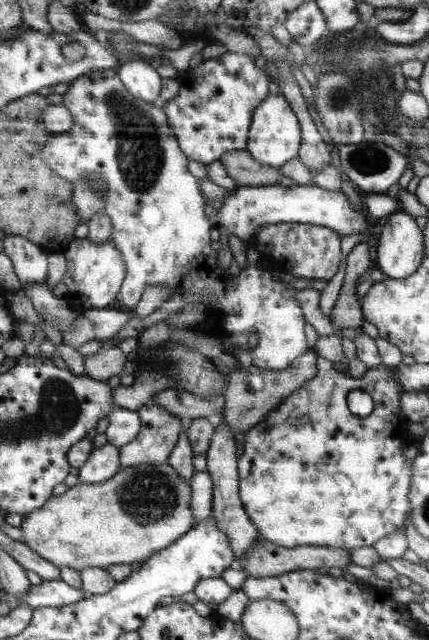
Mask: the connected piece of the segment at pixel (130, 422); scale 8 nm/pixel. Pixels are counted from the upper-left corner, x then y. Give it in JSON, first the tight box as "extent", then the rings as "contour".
{"extent":[105,406,143,447],"contour":[[[115,406],[108,418],[110,424],[105,435],[112,446],[125,447],[140,435],[143,422],[139,412]]]}

